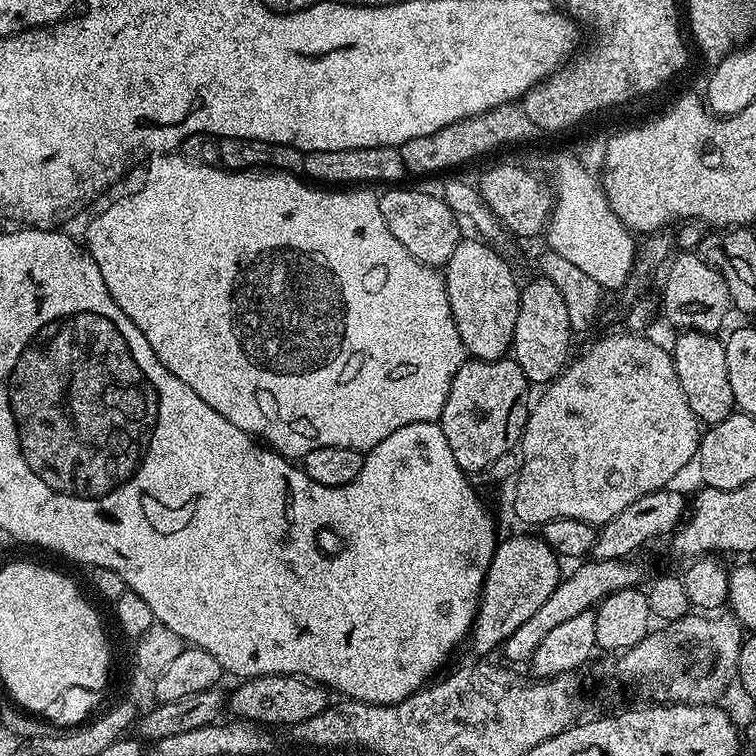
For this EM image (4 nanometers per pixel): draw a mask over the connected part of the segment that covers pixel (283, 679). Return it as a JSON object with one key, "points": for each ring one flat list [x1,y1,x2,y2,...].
{"points":[[254,676,237,683,236,690,227,697,226,704,233,717,247,720,257,726,269,726,268,724,285,724,291,726,298,722,306,722,306,718,314,718,316,714,322,714,330,706,329,689,322,684,314,684,303,676]]}

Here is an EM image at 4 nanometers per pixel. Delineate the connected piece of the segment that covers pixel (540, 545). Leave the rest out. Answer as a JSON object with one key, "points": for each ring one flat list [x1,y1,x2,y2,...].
{"points":[[539,535,508,536,499,541,484,574,484,588,480,591,480,608,470,633,470,644,476,652,492,652,501,647,522,622,527,622,554,594,561,582,561,557]]}

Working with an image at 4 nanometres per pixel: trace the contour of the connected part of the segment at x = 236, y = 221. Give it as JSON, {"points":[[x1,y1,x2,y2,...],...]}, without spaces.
{"points":[[179,154,153,156,147,161,147,168,148,173,144,176,144,185,137,192,132,192,129,196,114,201,109,208,102,209,101,207,95,213,96,223,92,224,89,229,90,238,86,247,94,258,98,270,102,270,102,282,106,282,106,290,110,290,110,298,114,298,114,302,120,307,122,314,126,314,130,318,130,322,134,322,134,326,138,326,138,330,142,330,146,342,150,342,150,350,154,350,154,354,158,354,162,366,166,366,166,370,170,370,170,374,174,374,174,378,186,382,186,386,190,386,190,390,194,390,194,394,198,394,198,398,202,398,202,402,206,402,206,406,214,406,214,410,218,410,218,414,222,414,222,418,226,418,226,422,234,422,234,426,238,426,238,430,247,432,249,436,263,442,273,452,278,452,289,458,303,458,306,454,310,454,310,450,318,450,318,446,346,446,353,448,358,453,367,454,374,446,378,446,378,442,382,442,382,438,390,438,390,434,394,434,394,430,398,430,402,426,410,426,414,422,439,421,442,410,446,406,446,394,450,394,450,386,454,382,454,374,458,374,458,370,466,359,462,338,458,338,458,330,454,326,454,318,450,314,450,302,446,294,443,275,433,265,423,264,420,260,416,260,414,254,410,254,410,250,406,250,406,246,402,246,402,242,398,242,398,238,394,238,394,234,390,234,390,230,382,218,379,195,375,191,325,190,323,187,313,186,295,175,292,175,293,177,287,176,289,173,284,170,245,170,242,172,225,170,223,172,223,167,192,164]]}

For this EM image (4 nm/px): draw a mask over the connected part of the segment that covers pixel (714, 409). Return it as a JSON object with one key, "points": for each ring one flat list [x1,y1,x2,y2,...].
{"points":[[681,331,676,345,670,351,674,370,682,382,682,394,686,394,686,402,690,402,690,410,694,410,696,419,701,425,711,426,722,422,736,408,734,393,730,390,730,378,726,378,726,350,724,340,719,335,706,332]]}

